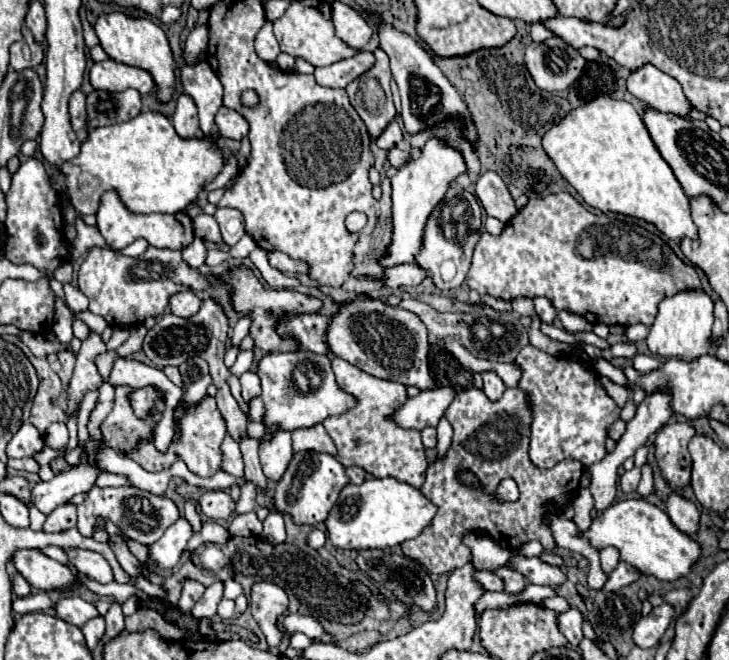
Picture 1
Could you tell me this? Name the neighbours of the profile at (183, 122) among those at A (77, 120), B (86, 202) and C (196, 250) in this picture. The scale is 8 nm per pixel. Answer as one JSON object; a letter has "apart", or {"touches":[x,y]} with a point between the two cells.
{"A":"apart","B":{"touches":[178,134]},"C":"apart"}

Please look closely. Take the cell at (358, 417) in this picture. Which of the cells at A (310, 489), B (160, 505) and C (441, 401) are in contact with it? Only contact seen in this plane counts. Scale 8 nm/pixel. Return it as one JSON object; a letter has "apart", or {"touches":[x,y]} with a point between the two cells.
{"A":{"touches":[340,462]},"B":"apart","C":{"touches":[396,422]}}

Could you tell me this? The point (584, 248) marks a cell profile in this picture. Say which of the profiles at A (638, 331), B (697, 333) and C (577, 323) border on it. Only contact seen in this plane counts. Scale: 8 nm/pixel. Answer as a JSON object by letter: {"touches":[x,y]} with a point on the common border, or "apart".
{"A":{"touches":[638,323]},"B":{"touches":[670,296]},"C":{"touches":[578,315]}}

